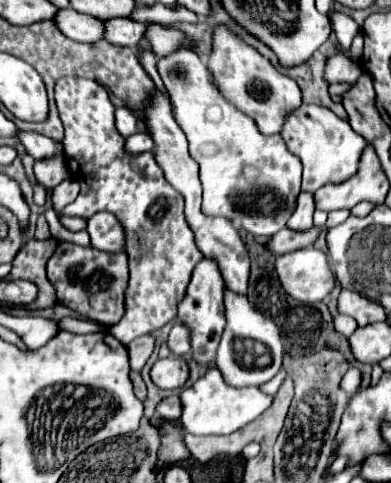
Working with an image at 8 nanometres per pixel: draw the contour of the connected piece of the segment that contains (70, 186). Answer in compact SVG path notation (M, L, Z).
M68 177L66 181L62 181L54 191L52 191L52 207L54 211L60 211L60 207L66 207L68 203L72 203L78 197L80 185L76 185L76 179Z

